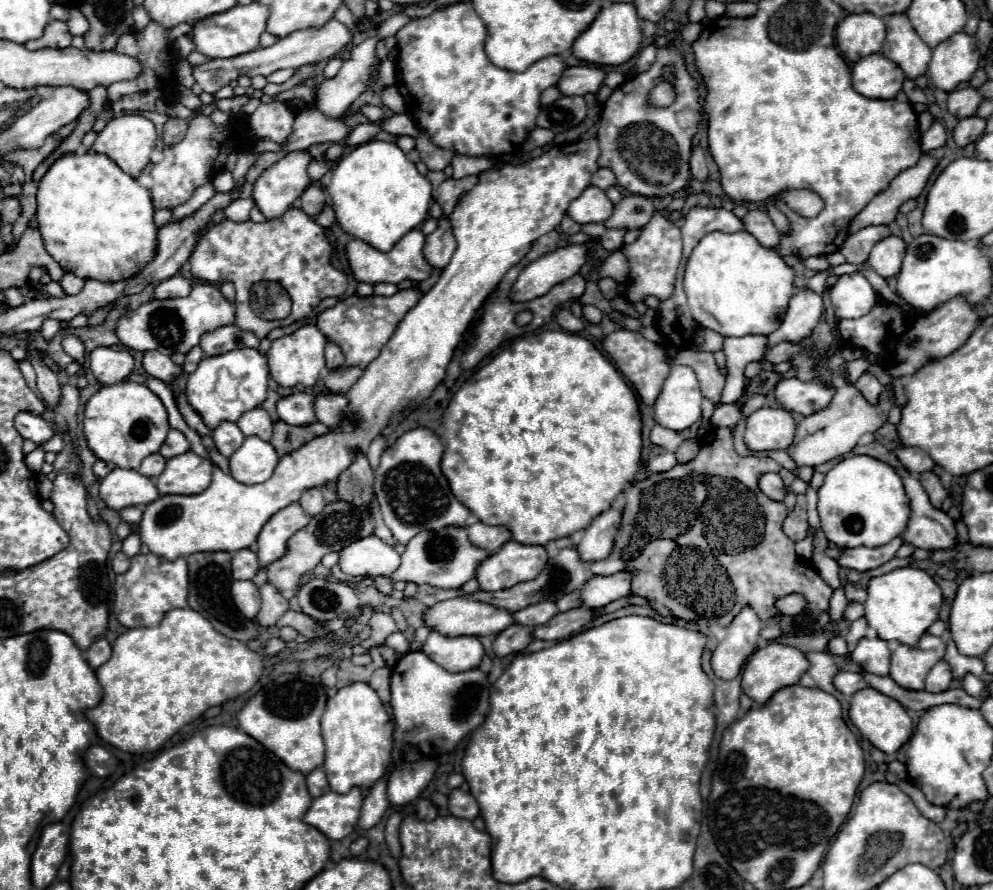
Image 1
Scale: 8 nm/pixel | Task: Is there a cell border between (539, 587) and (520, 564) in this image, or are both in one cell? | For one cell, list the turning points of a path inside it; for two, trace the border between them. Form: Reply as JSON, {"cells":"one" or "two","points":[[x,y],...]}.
{"cells":"two","points":[[480,589],[486,592],[497,592],[522,582],[534,580],[545,568],[551,555]]}

